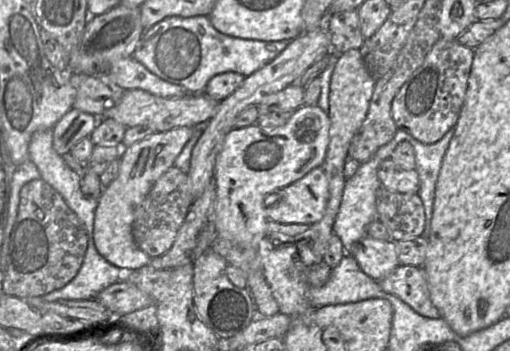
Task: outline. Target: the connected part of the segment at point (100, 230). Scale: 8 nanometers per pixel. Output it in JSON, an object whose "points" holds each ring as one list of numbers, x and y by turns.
{"points":[[177,127,153,133,146,138,123,148,117,177,103,189,98,199,94,219,94,242,97,251,112,265,123,271,133,271,147,266,152,259,141,250,132,234,133,214,153,184,171,167,193,135,192,127]]}

